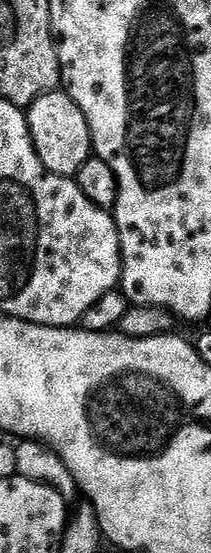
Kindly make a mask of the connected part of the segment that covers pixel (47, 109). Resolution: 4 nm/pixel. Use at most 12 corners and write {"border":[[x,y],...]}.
{"border":[[64,90],[25,109],[40,162],[77,177],[90,127]]}

